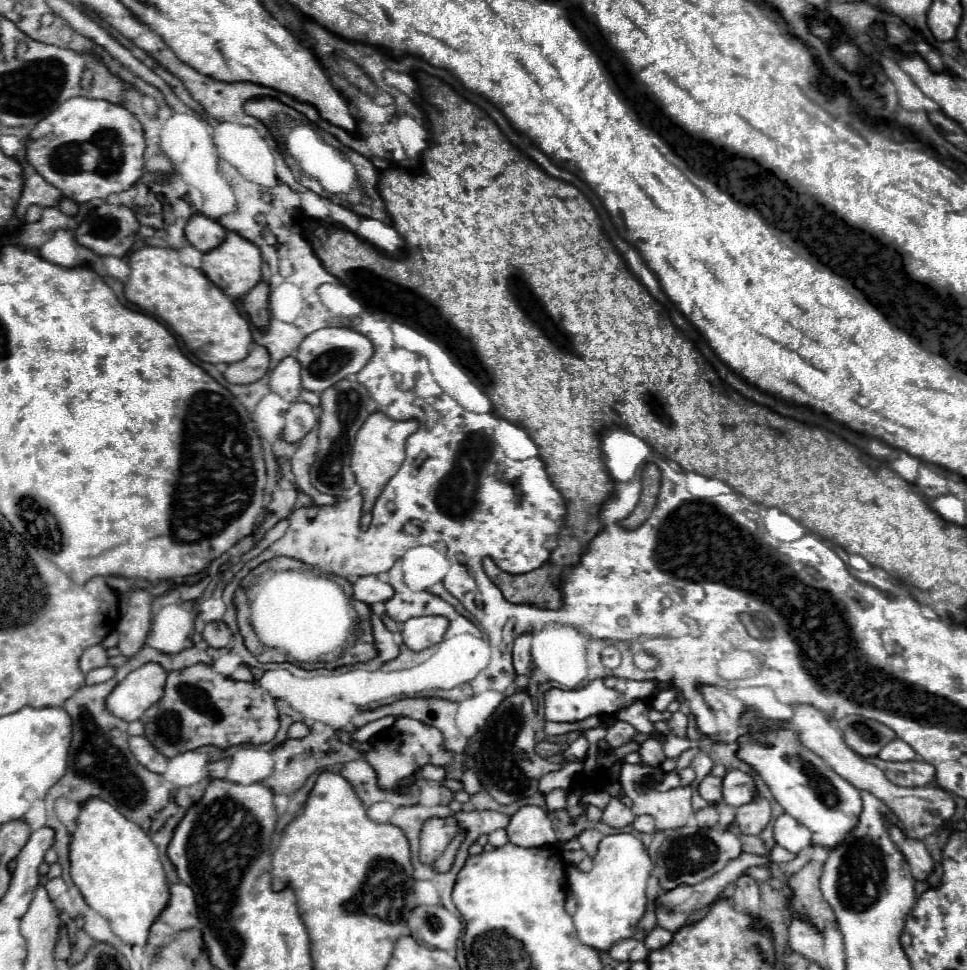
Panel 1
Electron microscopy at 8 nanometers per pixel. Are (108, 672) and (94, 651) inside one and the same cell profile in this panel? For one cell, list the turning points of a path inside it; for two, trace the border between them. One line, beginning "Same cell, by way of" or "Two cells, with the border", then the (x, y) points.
Two cells, with the border (86, 675), (91, 670), (94, 670), (95, 668), (102, 668), (103, 666), (108, 666), (110, 663)

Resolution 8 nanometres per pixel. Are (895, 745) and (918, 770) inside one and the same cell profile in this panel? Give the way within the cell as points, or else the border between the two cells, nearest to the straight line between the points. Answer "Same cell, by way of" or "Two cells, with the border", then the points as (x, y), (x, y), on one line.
Two cells, with the border (876, 757), (879, 757), (881, 760), (889, 762), (906, 762), (909, 760), (918, 759)

